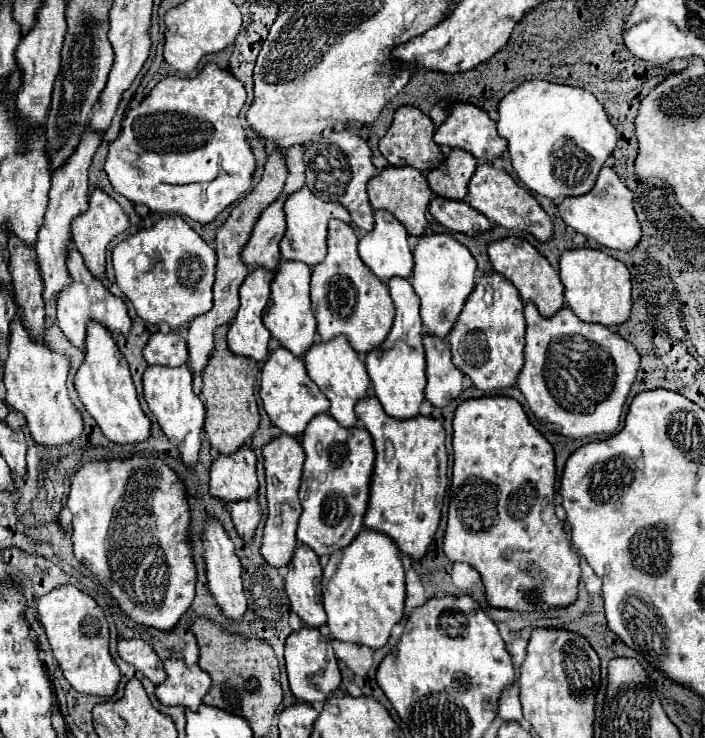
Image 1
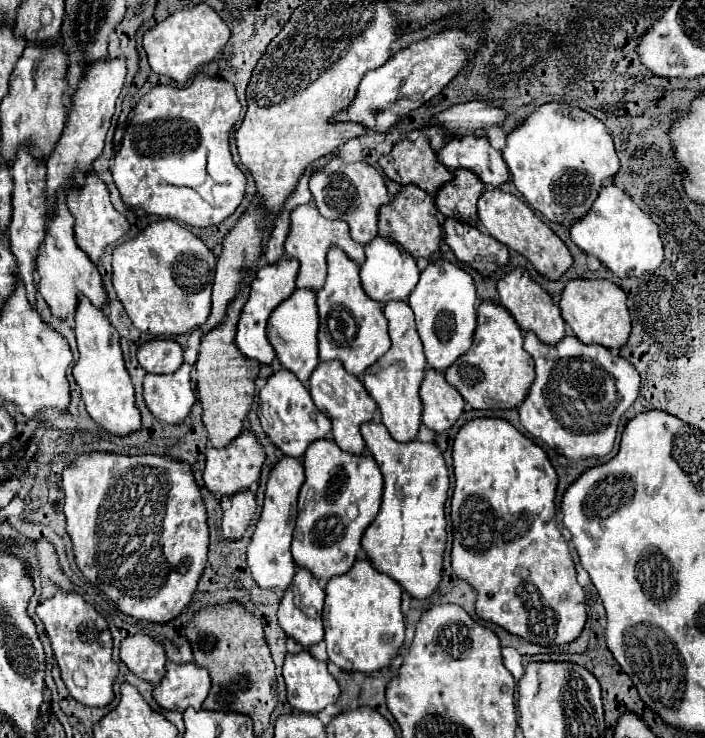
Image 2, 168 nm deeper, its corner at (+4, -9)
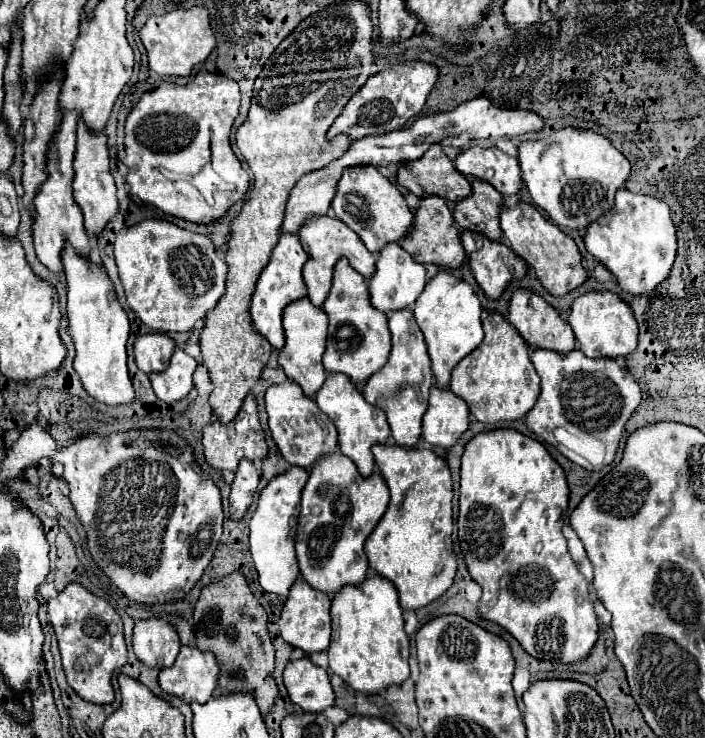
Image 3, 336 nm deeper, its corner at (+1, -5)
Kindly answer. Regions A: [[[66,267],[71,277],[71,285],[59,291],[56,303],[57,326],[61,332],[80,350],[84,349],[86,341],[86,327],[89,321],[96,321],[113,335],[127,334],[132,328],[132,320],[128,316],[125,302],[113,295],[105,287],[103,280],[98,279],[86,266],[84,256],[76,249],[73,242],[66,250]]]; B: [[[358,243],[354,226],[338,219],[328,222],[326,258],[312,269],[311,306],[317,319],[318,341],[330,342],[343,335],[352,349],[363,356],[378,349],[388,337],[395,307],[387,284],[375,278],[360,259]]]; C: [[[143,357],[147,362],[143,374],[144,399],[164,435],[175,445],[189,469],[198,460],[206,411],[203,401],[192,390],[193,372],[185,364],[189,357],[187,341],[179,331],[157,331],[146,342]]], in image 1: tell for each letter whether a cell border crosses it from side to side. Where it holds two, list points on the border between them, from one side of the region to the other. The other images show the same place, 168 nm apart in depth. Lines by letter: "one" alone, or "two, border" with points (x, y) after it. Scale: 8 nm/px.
A: one
B: one
C: two, border (147, 364), (160, 364), (170, 367), (184, 364)

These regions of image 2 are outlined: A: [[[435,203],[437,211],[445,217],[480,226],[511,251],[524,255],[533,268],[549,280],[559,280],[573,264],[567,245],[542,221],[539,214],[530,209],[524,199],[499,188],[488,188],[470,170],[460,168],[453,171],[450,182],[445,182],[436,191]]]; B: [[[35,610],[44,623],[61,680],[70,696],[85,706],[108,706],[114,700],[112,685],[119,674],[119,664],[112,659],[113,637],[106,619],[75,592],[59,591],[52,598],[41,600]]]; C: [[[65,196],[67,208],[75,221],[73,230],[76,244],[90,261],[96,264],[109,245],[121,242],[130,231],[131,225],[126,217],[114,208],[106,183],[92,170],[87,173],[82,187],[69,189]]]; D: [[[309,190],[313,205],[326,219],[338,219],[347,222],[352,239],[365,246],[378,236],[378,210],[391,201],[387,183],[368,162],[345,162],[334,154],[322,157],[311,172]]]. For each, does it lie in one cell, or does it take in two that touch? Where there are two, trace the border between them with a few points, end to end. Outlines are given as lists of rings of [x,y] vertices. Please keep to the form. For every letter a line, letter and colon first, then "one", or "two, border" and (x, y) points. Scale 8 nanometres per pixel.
A: two, border (486, 186), (476, 201), (476, 215), (479, 225)
B: one
C: one
D: one

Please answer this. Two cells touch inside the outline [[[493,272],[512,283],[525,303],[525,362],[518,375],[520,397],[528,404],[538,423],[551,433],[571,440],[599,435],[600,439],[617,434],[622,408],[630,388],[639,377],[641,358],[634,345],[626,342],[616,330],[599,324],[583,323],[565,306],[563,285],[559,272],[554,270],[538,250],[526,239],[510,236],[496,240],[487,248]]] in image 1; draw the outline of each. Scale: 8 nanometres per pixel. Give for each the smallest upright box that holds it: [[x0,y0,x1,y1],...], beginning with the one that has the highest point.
[[487,236,565,318],[518,303,641,440]]

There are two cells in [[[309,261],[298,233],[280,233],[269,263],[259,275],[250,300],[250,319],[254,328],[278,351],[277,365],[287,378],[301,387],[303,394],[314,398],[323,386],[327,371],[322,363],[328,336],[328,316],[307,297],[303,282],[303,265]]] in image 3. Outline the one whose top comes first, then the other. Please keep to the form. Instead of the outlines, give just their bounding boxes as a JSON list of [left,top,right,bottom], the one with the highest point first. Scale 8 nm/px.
[[250,233,309,351],[277,297,328,398]]

